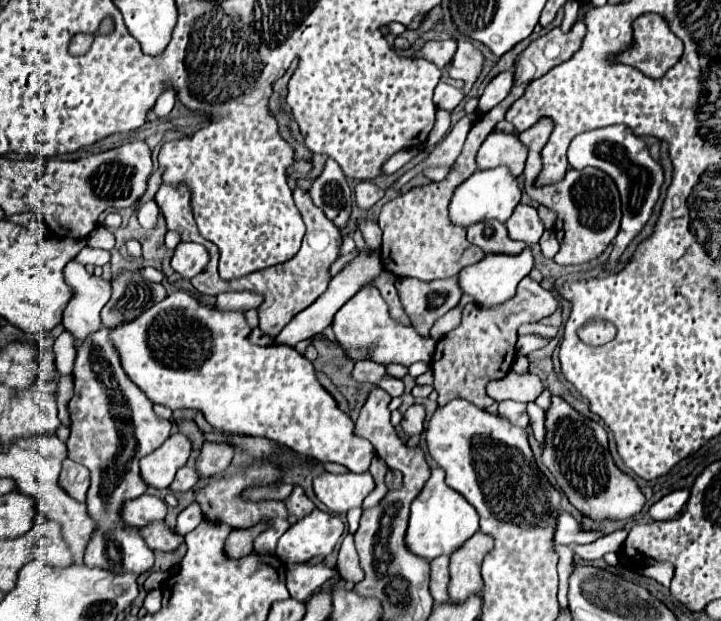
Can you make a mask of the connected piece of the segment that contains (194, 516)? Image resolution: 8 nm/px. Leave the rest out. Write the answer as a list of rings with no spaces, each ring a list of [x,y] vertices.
[[[192,503],[192,505],[188,505],[188,507],[178,515],[178,521],[176,521],[174,531],[176,531],[178,535],[186,535],[186,533],[190,533],[194,527],[198,527],[200,521],[202,521],[200,505],[198,505],[198,503]]]

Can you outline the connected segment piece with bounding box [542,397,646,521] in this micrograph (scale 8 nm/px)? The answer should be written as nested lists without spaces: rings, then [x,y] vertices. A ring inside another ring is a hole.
[[[552,397],[552,407],[546,413],[546,429],[548,433],[542,461],[556,477],[568,501],[582,515],[596,521],[626,519],[644,507],[646,499],[636,481],[614,465],[608,451],[608,435],[598,421],[578,413],[562,397]]]

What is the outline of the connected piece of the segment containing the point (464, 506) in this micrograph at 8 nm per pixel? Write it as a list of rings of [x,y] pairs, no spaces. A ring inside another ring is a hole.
[[[440,467],[432,469],[430,479],[426,481],[424,489],[416,495],[410,509],[410,525],[406,533],[406,545],[418,557],[428,561],[454,553],[466,539],[470,539],[478,531],[478,513],[476,509],[458,493],[454,493],[446,481],[444,471]]]

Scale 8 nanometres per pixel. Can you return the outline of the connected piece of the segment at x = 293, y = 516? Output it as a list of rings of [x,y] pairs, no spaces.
[[[294,487],[290,499],[286,501],[286,509],[288,509],[288,521],[290,523],[298,523],[298,519],[306,517],[310,511],[316,509],[316,505],[304,495],[302,487]]]

